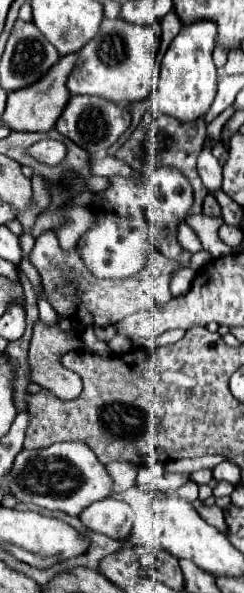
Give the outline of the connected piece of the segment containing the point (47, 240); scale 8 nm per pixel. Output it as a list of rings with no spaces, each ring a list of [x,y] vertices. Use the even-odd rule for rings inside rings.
[[[45,232],[35,240],[35,246],[29,254],[31,264],[37,268],[41,274],[49,304],[57,314],[63,318],[79,320],[83,326],[113,326],[121,322],[125,316],[147,310],[153,304],[165,302],[171,298],[169,282],[173,274],[177,272],[177,260],[165,258],[161,252],[151,250],[147,256],[147,264],[141,272],[137,272],[131,278],[123,280],[105,280],[105,278],[95,278],[89,268],[85,266],[77,246],[71,250],[63,250],[59,246],[59,240],[53,232]]]

